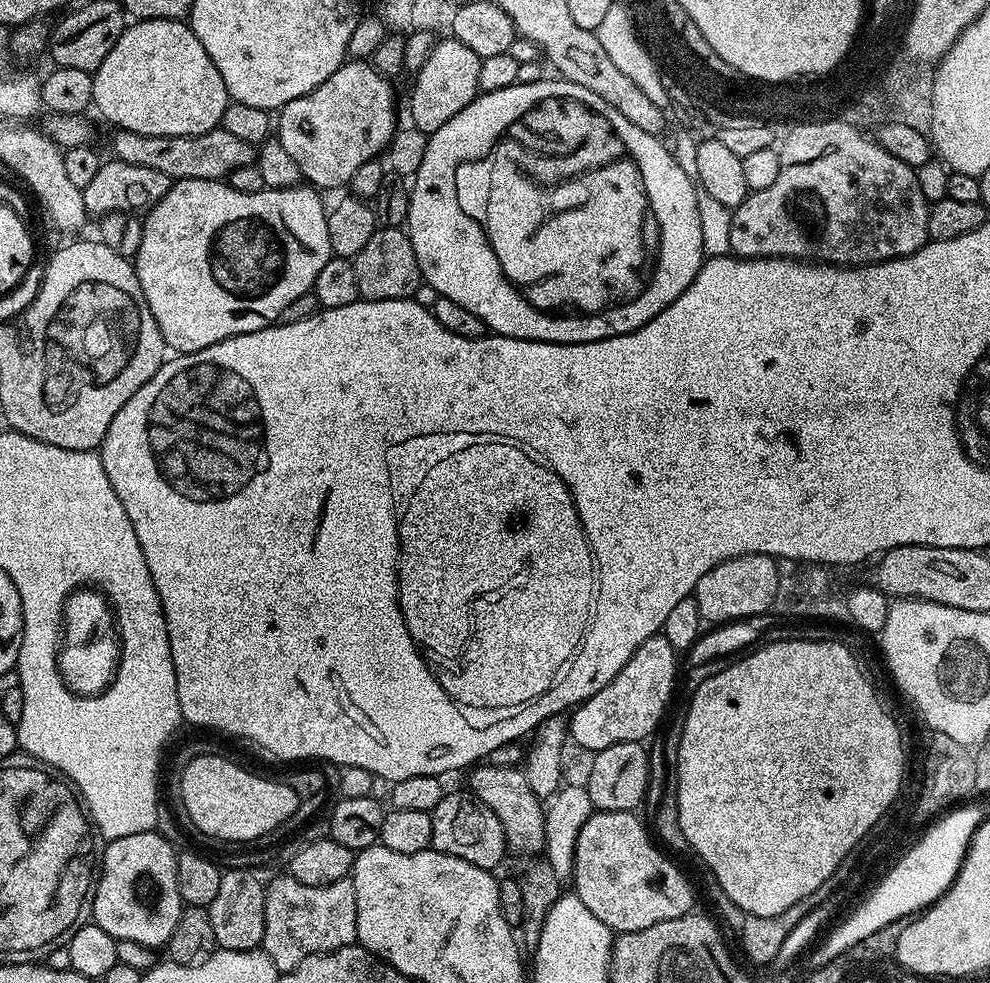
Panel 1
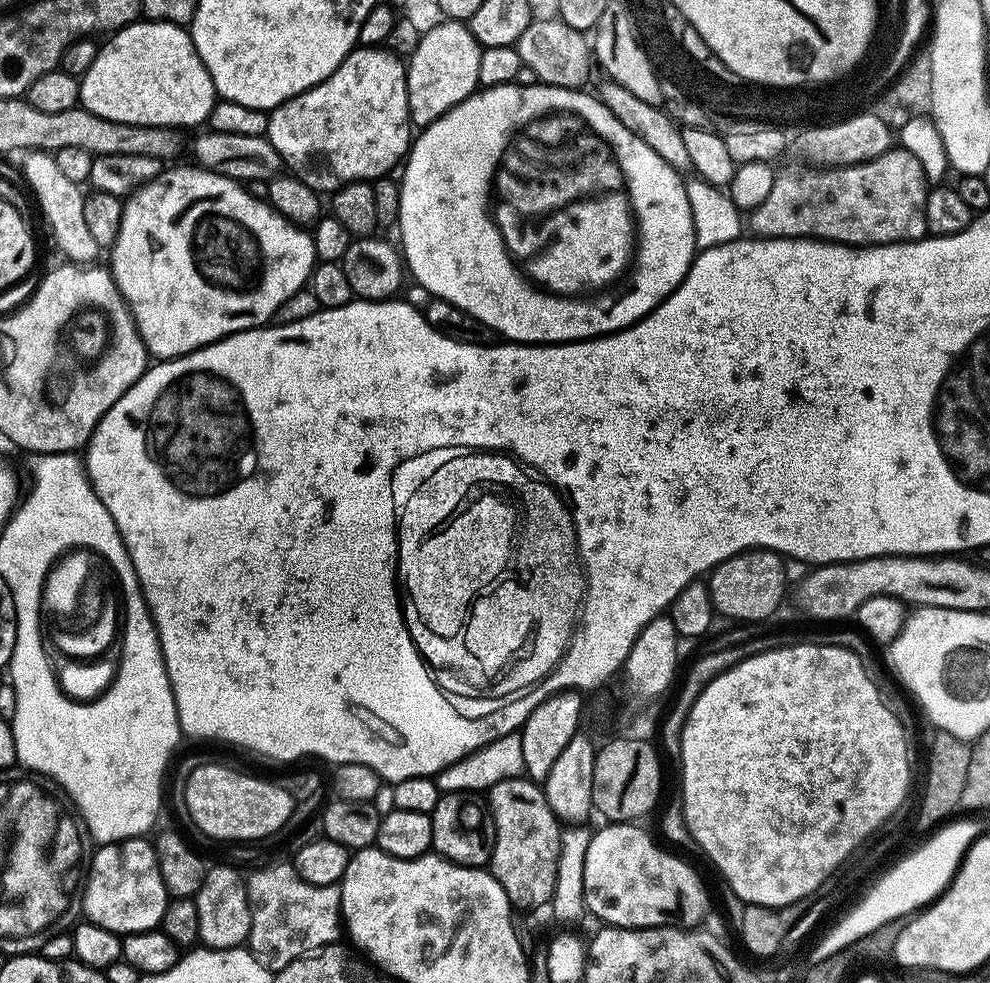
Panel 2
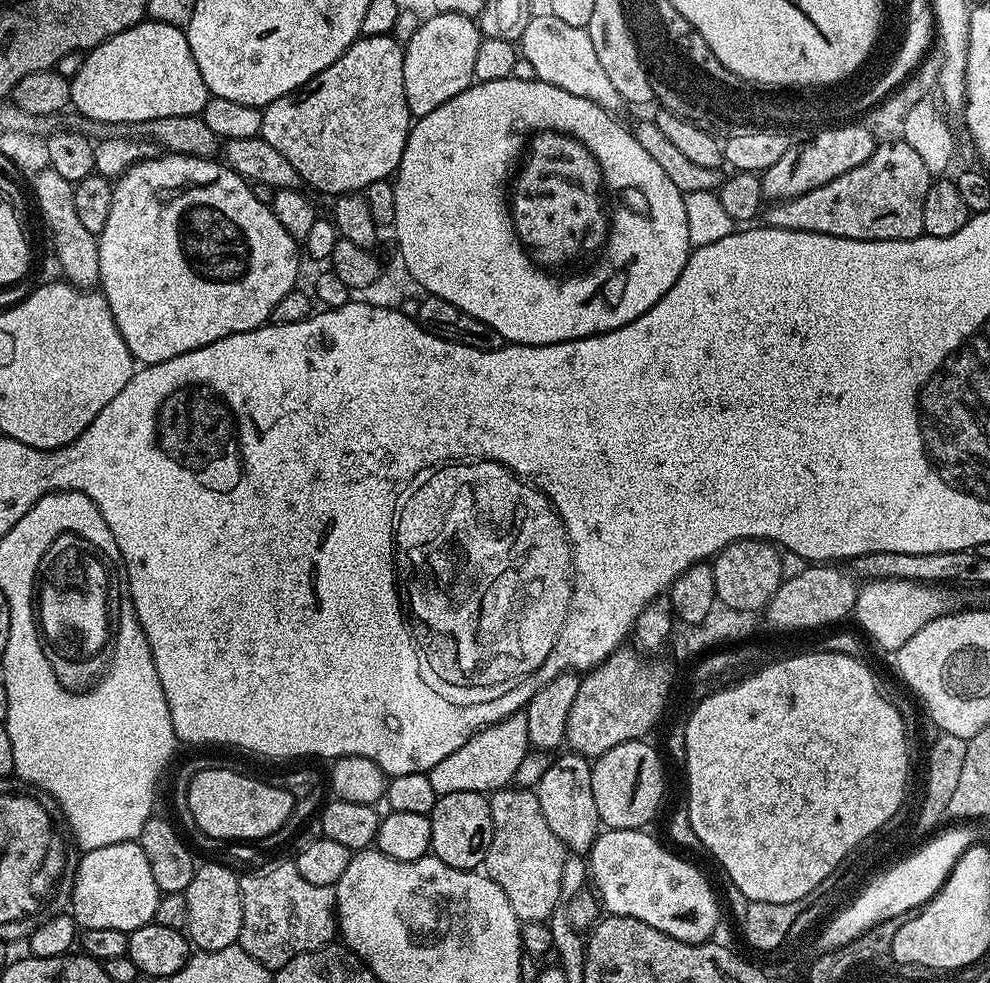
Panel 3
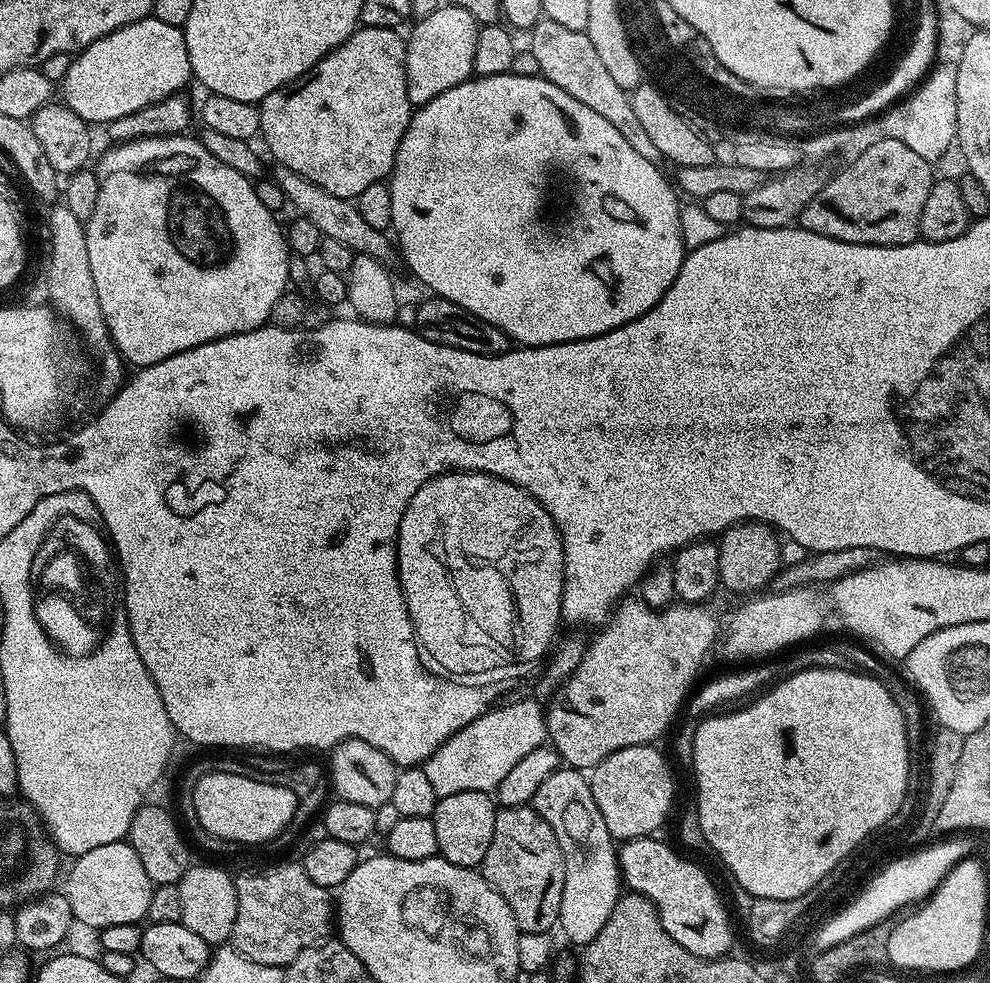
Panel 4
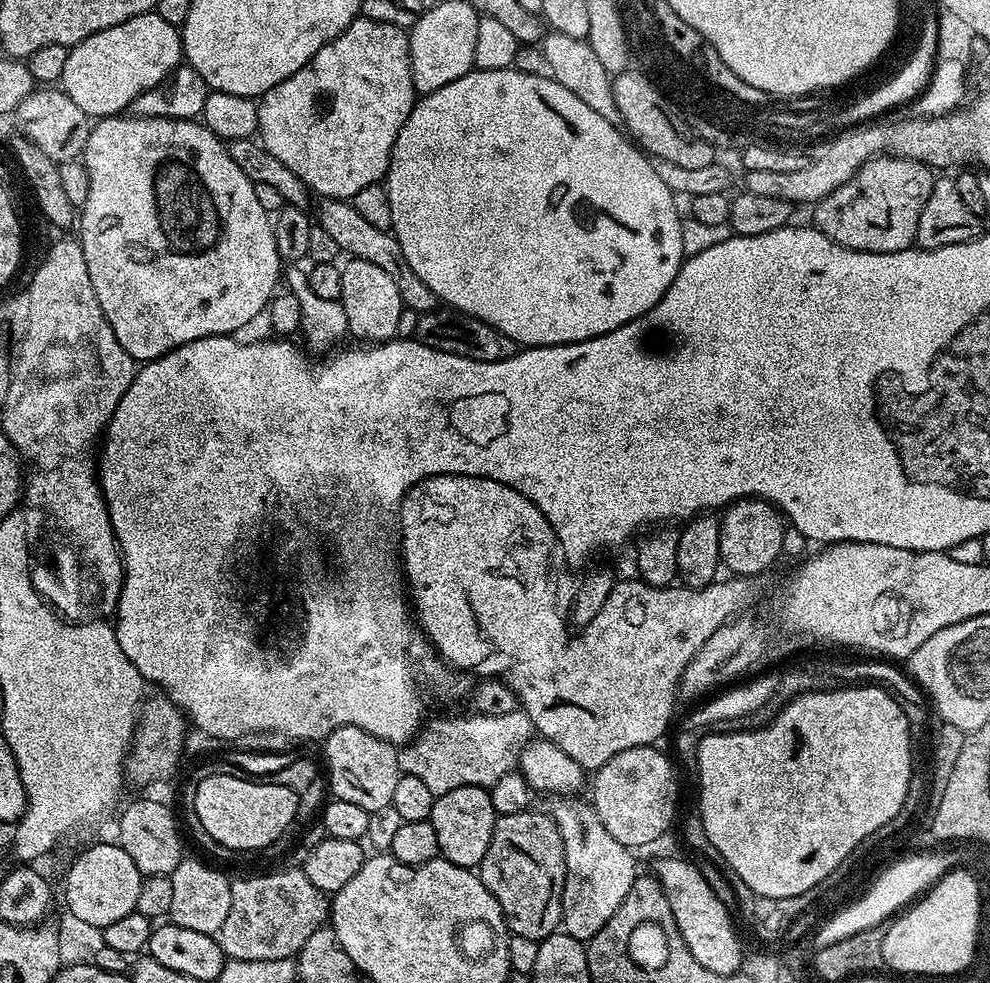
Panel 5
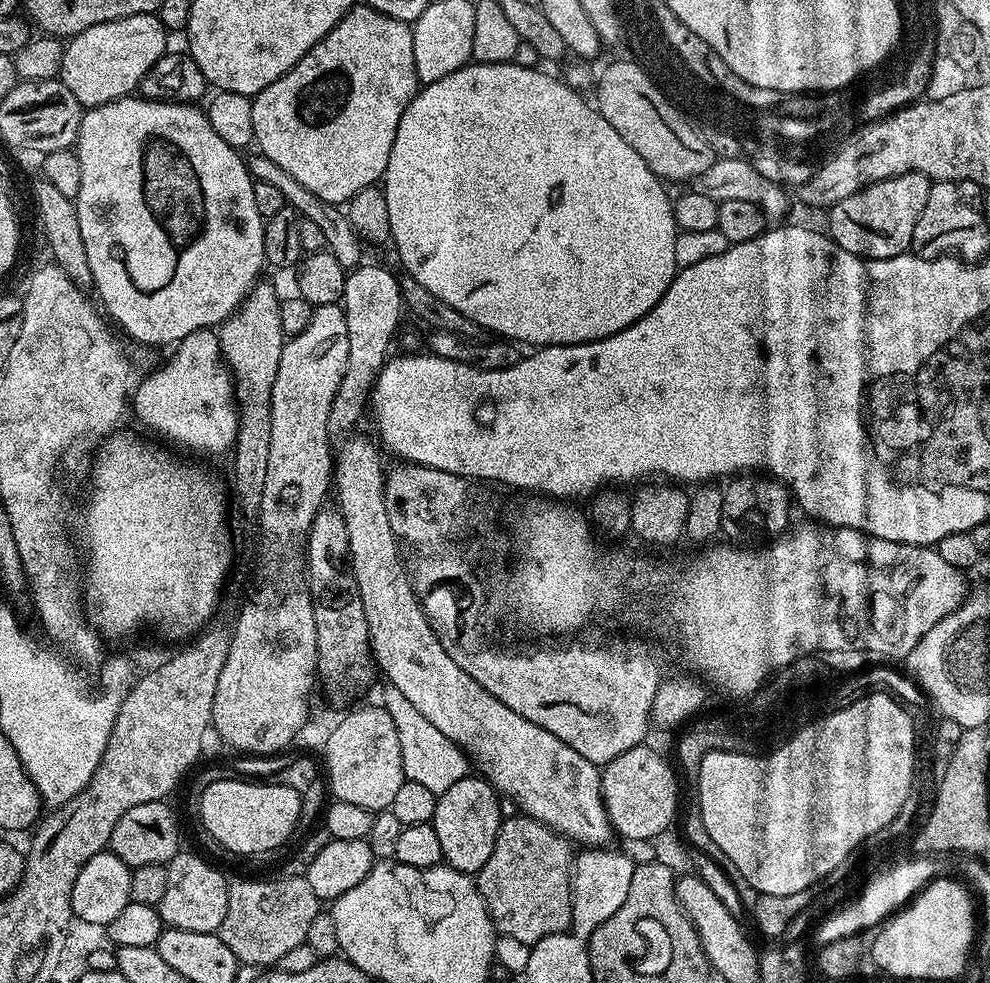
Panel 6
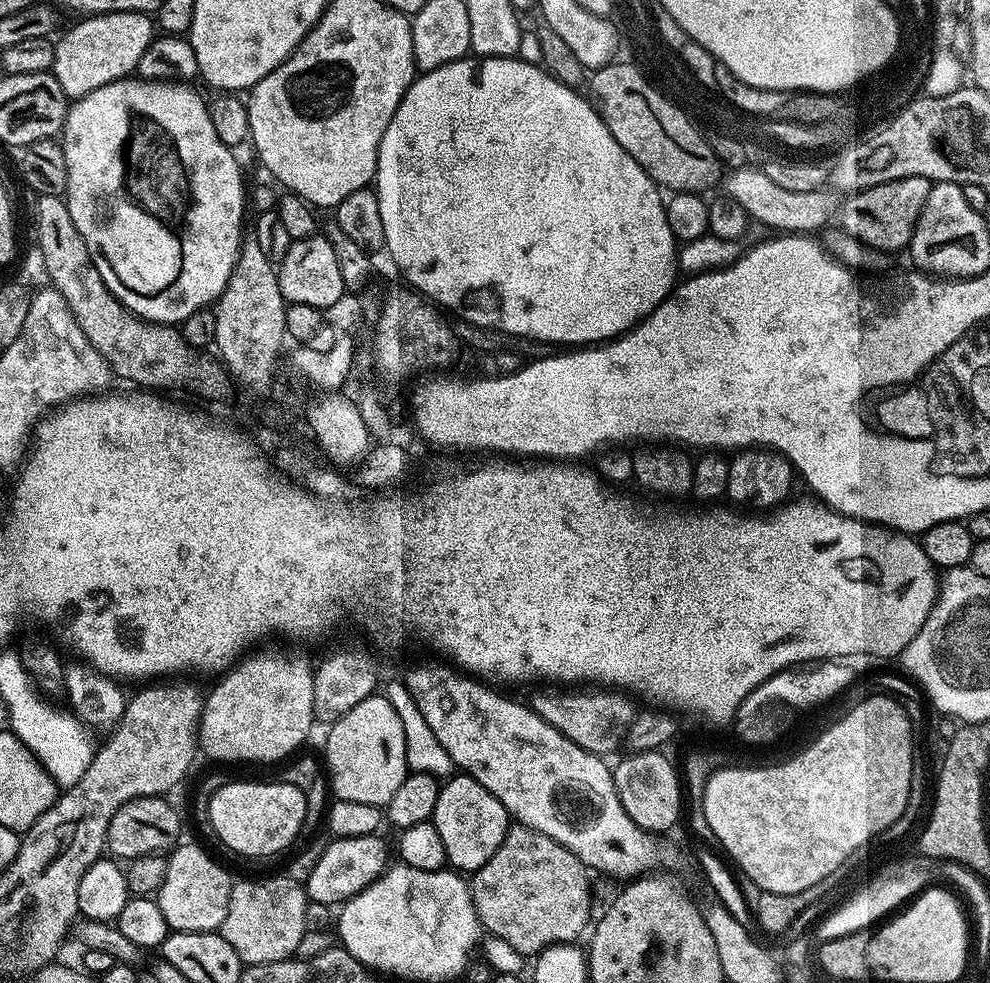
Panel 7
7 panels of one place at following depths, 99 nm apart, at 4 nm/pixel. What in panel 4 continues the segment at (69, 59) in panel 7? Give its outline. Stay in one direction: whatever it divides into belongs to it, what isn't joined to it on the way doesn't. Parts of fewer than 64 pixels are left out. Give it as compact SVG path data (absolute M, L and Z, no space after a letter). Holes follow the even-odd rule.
M145 18L98 38L79 53L62 82L62 100L89 125L106 126L111 120L165 100L192 79L183 31L155 18Z

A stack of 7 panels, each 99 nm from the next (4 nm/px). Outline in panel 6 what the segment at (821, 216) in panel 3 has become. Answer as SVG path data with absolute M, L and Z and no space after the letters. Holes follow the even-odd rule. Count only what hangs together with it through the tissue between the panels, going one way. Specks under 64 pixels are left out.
M920 172L898 174L894 178L879 180L867 184L862 190L842 198L842 202L827 209L827 235L842 250L866 260L885 260L903 256L911 249L914 238L914 226L926 207L926 198L930 198L933 181Z

